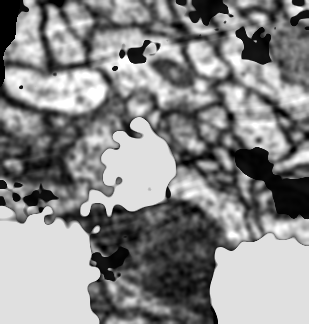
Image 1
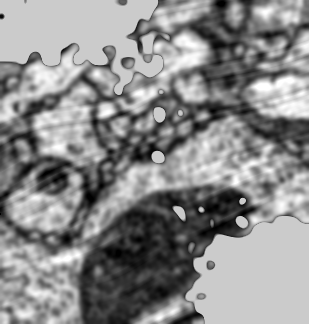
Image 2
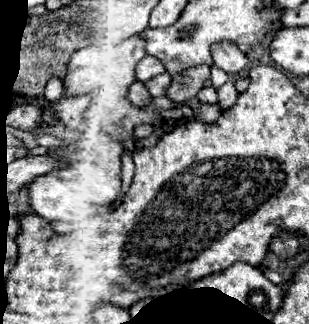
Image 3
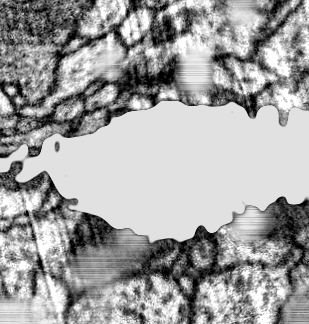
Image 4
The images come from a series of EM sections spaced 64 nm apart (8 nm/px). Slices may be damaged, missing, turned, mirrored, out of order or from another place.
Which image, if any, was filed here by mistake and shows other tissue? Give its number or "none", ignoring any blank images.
none

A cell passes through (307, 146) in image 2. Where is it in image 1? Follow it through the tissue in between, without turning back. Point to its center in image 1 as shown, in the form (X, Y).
(14, 166)

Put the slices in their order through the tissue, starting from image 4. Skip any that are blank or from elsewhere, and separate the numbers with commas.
4, 1, 3, 2

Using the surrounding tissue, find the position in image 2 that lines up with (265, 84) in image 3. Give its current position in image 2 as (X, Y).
(225, 123)

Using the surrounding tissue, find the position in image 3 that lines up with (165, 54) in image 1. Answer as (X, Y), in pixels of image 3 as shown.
(210, 7)

